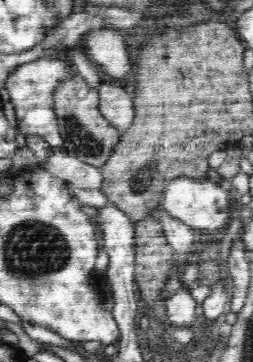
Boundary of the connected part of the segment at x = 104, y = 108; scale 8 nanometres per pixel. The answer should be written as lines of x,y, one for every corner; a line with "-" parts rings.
100,84
98,89
100,95
101,114
110,121
120,136
128,131
135,117
134,101
122,87

